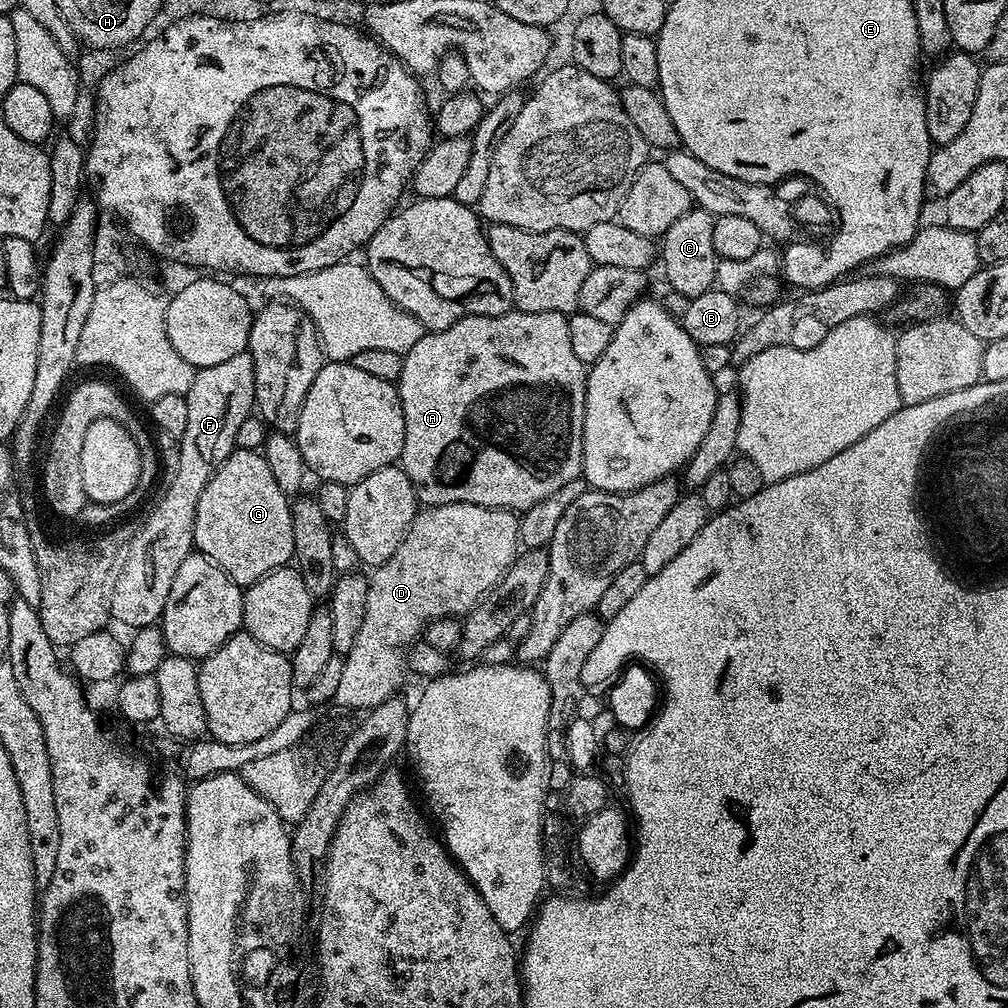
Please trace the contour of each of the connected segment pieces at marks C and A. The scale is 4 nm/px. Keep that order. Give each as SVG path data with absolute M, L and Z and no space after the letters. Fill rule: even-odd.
M693 208L678 218L660 240L660 264L664 266L667 287L692 299L712 290L716 282L718 257L713 244L715 217L701 208Z
M513 310L502 314L501 316L463 316L458 322L454 322L446 330L441 332L425 331L424 336L418 342L414 342L414 346L403 353L404 365L402 366L402 374L398 381L400 389L400 401L402 402L402 410L404 411L404 421L406 422L406 434L402 442L402 454L400 455L398 464L403 468L406 478L410 478L410 482L416 491L416 499L421 505L431 506L434 504L473 504L474 506L486 506L487 508L504 508L508 512L521 513L525 512L530 506L534 506L538 502L542 502L542 498L550 498L550 494L554 494L554 490L566 486L566 482L577 479L581 475L584 467L584 451L582 450L582 426L584 425L584 403L586 402L586 382L588 381L588 368L582 362L578 362L578 357L574 355L574 350L570 346L570 326L568 325L568 316L563 312L522 312Z

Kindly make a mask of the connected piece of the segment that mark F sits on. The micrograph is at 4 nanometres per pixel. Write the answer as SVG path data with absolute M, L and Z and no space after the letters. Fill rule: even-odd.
M247 351L240 352L226 362L199 369L186 399L186 434L178 438L180 453L176 456L176 473L156 509L145 518L141 528L135 529L110 584L108 607L111 619L125 624L128 630L153 627L163 617L174 574L178 574L178 566L193 555L192 535L198 498L202 498L202 490L206 490L206 482L210 482L218 466L236 451L238 426L242 426L242 422L254 412L256 387L251 356Z

